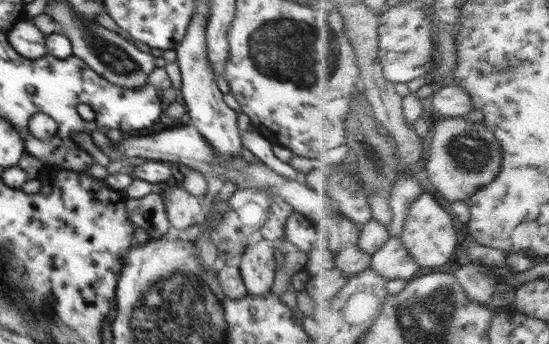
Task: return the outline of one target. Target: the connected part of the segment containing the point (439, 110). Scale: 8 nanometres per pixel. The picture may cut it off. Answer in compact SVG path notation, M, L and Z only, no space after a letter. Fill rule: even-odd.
M453 83L444 88L436 87L433 94L435 115L441 118L466 117L475 109L469 89Z

